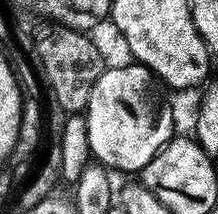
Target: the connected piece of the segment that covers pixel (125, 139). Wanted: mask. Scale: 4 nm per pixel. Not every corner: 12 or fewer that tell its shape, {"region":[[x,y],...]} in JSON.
{"region":[[105,68],[86,110],[90,153],[144,169],[173,136],[153,74]]}

